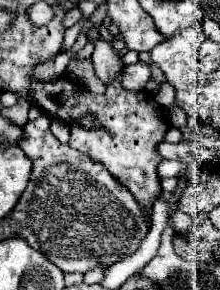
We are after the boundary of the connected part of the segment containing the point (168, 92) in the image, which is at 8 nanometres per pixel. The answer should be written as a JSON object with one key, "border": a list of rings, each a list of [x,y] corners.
{"border":[[[166,82],[166,84],[162,84],[162,88],[158,90],[158,94],[154,96],[154,100],[160,104],[160,106],[164,106],[164,108],[170,108],[172,104],[174,104],[174,88]]]}

